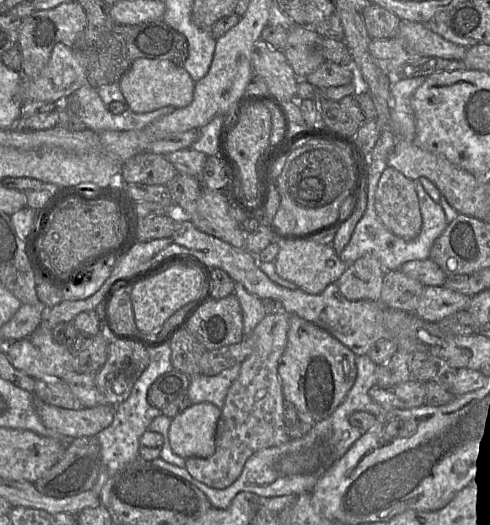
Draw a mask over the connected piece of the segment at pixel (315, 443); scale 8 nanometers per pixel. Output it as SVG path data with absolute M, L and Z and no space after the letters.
M367 354L356 356L355 364L357 367L356 380L345 400L329 417L315 423L312 430L302 438L290 439L282 445L265 448L252 454L245 462L239 478L225 489L211 488L192 477L186 468L175 466L174 464L166 462L161 457L149 462L179 476L182 475L183 478L199 488L208 497L213 508L217 509L227 509L234 497L243 491L269 498L311 493L317 482L364 434L361 430L350 424L350 415L356 411L366 411L378 418L389 412L385 407L372 400L369 395L370 388L377 384L375 375L377 365Z

